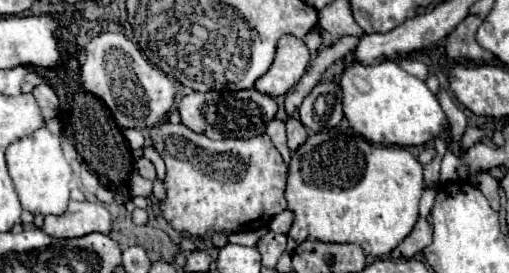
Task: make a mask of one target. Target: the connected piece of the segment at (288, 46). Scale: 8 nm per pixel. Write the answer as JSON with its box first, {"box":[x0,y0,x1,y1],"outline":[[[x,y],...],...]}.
{"box":[254,34,310,98],"outline":[[[286,34],[278,42],[274,64],[262,78],[256,80],[254,88],[274,98],[284,96],[298,84],[308,64],[310,64],[310,50],[306,48],[306,44],[300,38]]]}

